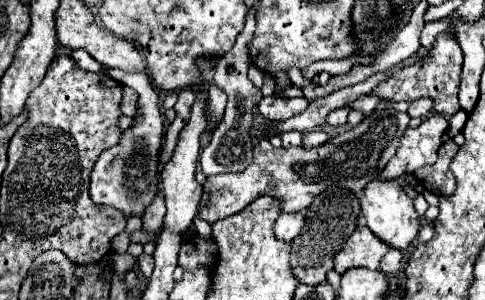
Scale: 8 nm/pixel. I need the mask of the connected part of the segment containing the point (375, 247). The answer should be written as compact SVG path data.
M366 226L356 228L338 256L334 256L334 270L338 274L344 274L350 268L378 270L378 264L388 250L390 248L386 248L386 244L382 244L382 240L378 240Z

